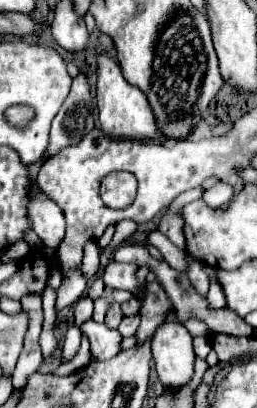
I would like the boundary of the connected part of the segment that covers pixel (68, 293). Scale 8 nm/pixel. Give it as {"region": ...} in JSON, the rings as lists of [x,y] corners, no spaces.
{"region":[[[79,269],[79,273],[75,273],[75,277],[69,277],[69,281],[63,287],[59,287],[59,297],[57,297],[57,303],[55,303],[55,311],[59,313],[65,307],[73,305],[79,297],[85,295],[85,291],[87,291],[87,281],[83,279],[81,269]]]}

